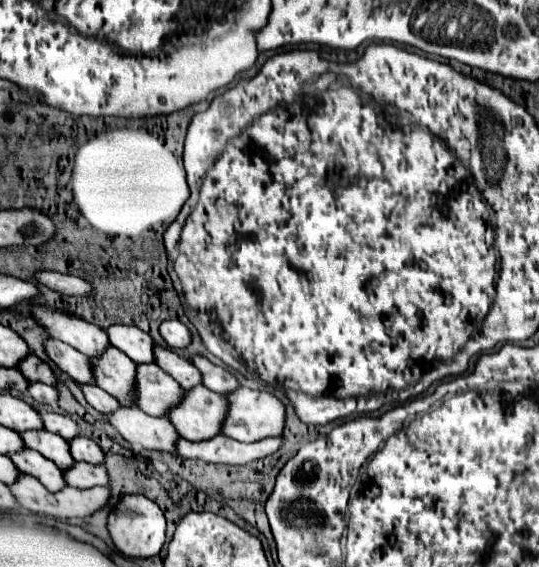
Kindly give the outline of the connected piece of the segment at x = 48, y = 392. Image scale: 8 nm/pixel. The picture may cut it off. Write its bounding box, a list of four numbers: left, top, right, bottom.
[29,383,57,405]

